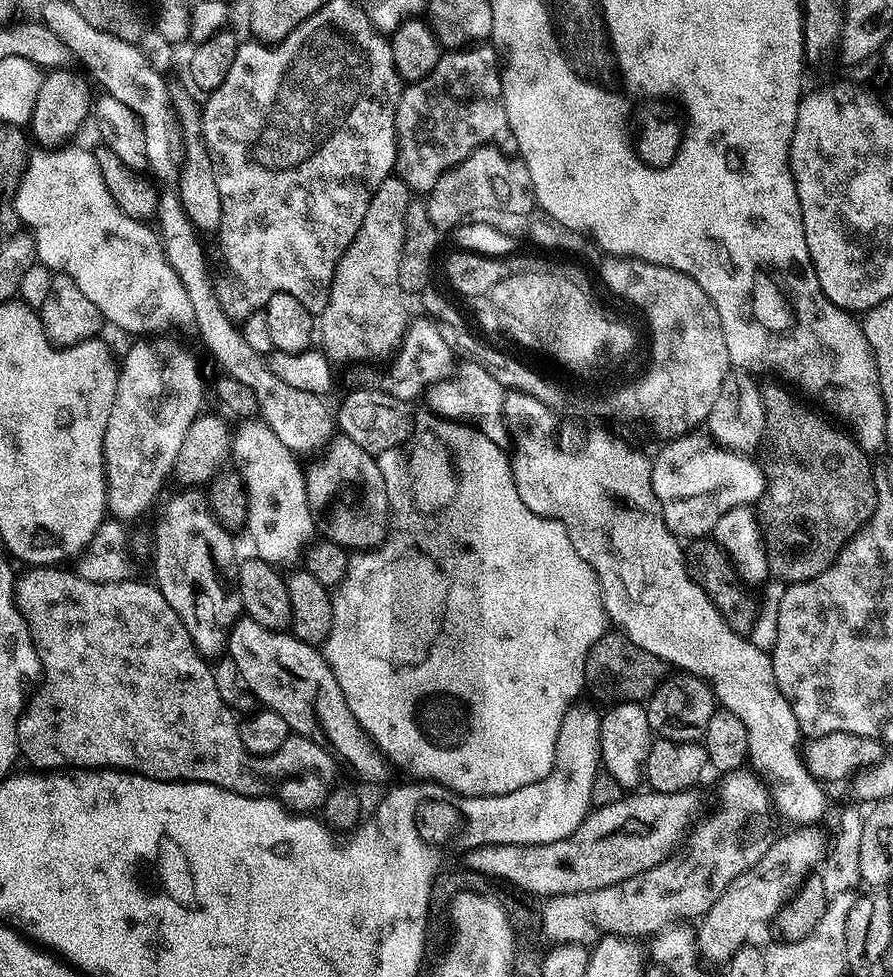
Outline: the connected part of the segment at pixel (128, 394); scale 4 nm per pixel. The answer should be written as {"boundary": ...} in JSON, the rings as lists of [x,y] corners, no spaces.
{"boundary":[[[136,344],[119,361],[116,397],[104,439],[107,511],[115,519],[136,520],[155,502],[164,479],[173,475],[182,438],[201,415],[203,404],[204,386],[194,357],[172,352],[163,360],[150,345]]]}

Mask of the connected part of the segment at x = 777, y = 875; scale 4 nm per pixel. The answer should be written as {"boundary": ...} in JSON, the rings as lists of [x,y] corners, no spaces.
{"boundary":[[[796,826],[785,836],[777,835],[770,850],[766,850],[766,854],[762,854],[762,858],[758,858],[746,874],[738,874],[738,878],[722,890],[722,898],[718,898],[718,902],[714,902],[699,921],[697,943],[703,955],[705,952],[712,960],[731,961],[734,953],[743,944],[749,943],[751,936],[748,935],[755,930],[756,924],[775,921],[778,910],[795,896],[826,855],[826,838],[824,842],[824,836],[818,829],[812,826],[805,830]]]}

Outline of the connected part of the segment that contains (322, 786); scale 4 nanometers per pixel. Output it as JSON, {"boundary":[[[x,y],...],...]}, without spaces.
{"boundary":[[[32,566],[15,577],[16,609],[22,614],[26,626],[30,630],[30,638],[34,642],[34,650],[40,659],[42,679],[35,685],[36,693],[27,697],[24,710],[20,714],[16,742],[21,757],[29,760],[36,770],[83,770],[85,768],[114,768],[126,772],[137,772],[139,776],[148,776],[151,780],[170,780],[173,782],[191,782],[193,784],[213,784],[222,790],[230,790],[243,796],[262,796],[279,800],[285,808],[296,814],[312,814],[323,809],[328,796],[334,789],[336,780],[336,764],[332,753],[310,738],[290,734],[286,742],[269,756],[253,756],[242,746],[240,725],[237,713],[222,702],[222,694],[218,694],[215,671],[209,661],[200,655],[194,646],[190,634],[186,634],[186,626],[182,626],[182,618],[174,614],[170,602],[162,598],[155,583],[143,584],[140,580],[129,578],[118,582],[86,582],[75,571],[68,572],[64,566]]]}

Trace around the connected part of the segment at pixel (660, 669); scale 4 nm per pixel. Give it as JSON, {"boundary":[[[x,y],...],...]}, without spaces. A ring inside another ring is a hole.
{"boundary":[[[616,630],[605,631],[594,646],[590,646],[588,657],[584,663],[584,682],[587,691],[593,692],[600,700],[605,700],[605,705],[618,704],[644,704],[658,690],[658,686],[666,678],[666,665],[664,661],[654,654],[642,651],[636,644],[629,644],[622,639],[621,633]]]}

